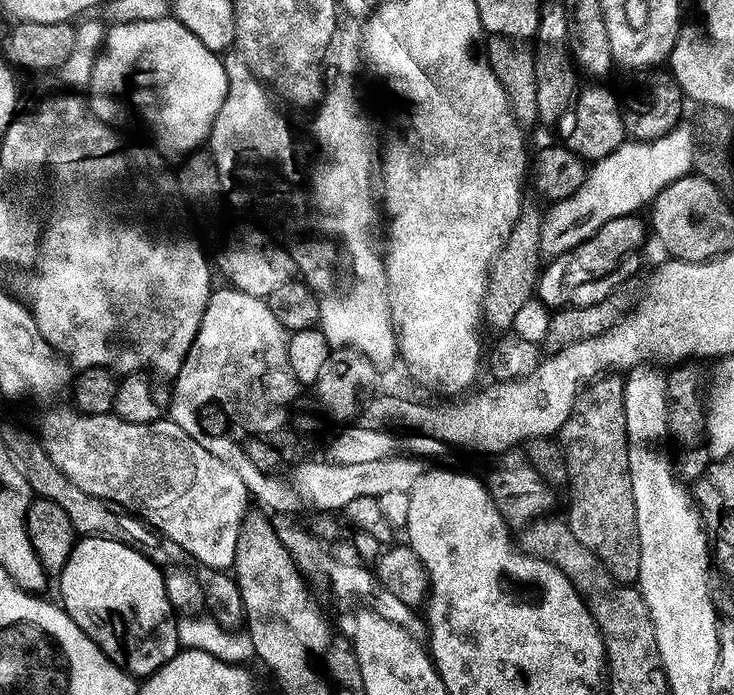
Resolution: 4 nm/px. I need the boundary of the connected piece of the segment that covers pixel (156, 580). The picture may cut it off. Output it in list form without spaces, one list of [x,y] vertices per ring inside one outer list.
[[[86,536],[77,539],[66,566],[58,574],[58,580],[60,580],[58,600],[66,615],[114,663],[123,666],[133,677],[152,676],[162,666],[166,666],[170,658],[176,656],[180,648],[180,639],[176,637],[177,621],[166,598],[164,573],[161,565],[155,564],[138,549],[111,536]]]

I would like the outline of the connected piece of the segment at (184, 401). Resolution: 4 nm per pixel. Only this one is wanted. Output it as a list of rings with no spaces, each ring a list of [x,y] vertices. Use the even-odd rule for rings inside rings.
[[[231,286],[223,287],[217,287],[209,294],[198,334],[194,334],[194,342],[171,381],[170,416],[185,416],[192,422],[197,419],[196,411],[199,408],[204,408],[207,404],[225,404],[252,431],[249,433],[276,432],[283,424],[289,423],[290,405],[298,391],[296,377],[288,365],[290,334],[282,326],[282,322],[274,318],[267,299],[251,296]]]

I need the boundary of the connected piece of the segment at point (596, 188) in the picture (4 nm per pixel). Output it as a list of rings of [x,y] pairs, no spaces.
[[[677,126],[657,140],[625,142],[614,154],[595,161],[589,167],[582,186],[570,198],[557,200],[549,212],[543,213],[540,251],[555,258],[594,235],[606,222],[619,216],[639,213],[640,207],[651,205],[655,196],[676,179],[689,175],[694,168],[696,137],[691,127]]]

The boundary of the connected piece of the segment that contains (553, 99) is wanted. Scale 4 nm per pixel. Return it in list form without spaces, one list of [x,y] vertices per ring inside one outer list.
[[[545,3],[541,7],[534,51],[534,82],[538,85],[538,120],[541,125],[556,124],[563,116],[565,119],[569,115],[578,91],[578,72],[573,65],[568,45],[568,10],[563,3]]]

